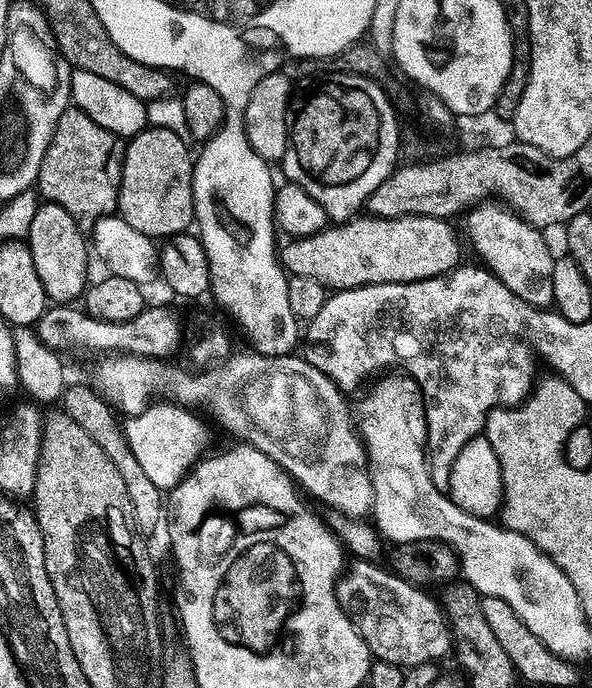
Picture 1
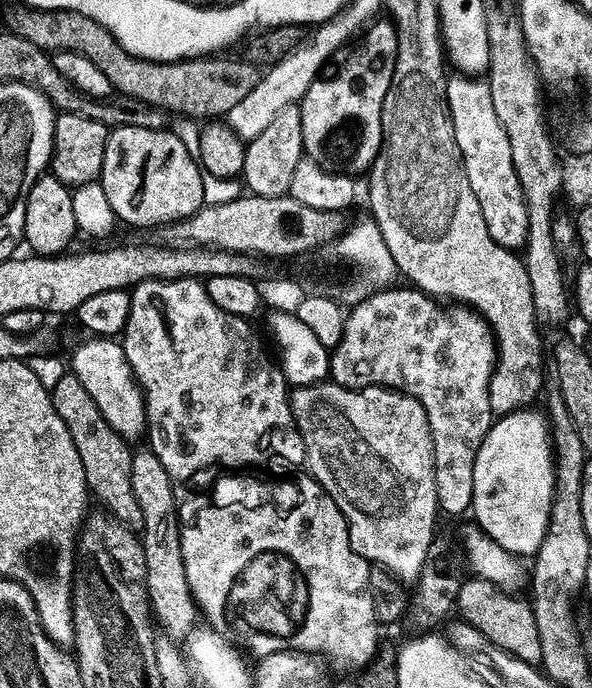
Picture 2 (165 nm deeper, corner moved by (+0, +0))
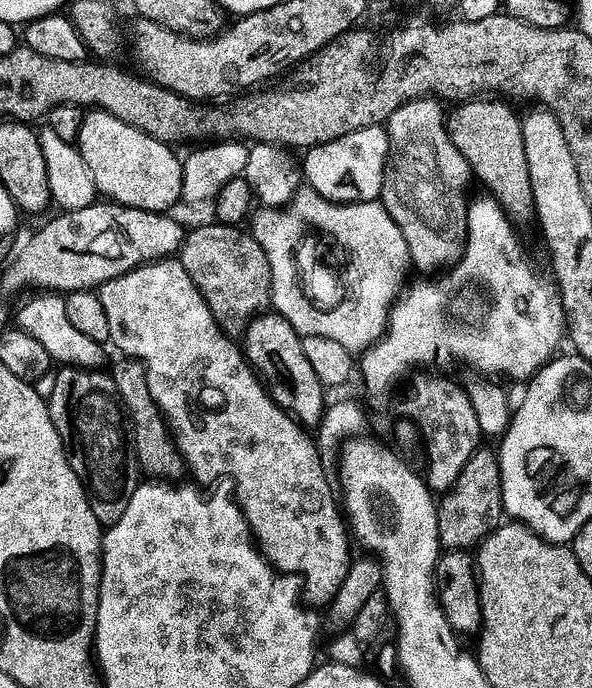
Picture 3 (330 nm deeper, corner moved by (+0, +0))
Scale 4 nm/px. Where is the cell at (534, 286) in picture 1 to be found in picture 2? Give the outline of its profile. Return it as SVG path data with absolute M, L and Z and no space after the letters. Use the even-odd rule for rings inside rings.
M456 75L449 77L447 100L454 122L455 138L462 151L462 161L466 166L470 185L482 206L484 219L494 242L508 250L523 251L528 245L529 212L514 168L510 138L498 118L491 88L485 79Z

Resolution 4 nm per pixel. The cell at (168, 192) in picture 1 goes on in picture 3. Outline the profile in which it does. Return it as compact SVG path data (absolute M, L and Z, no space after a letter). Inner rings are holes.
M92 110L84 117L84 125L80 128L78 147L82 158L86 160L94 176L96 191L101 197L125 208L141 208L144 212L167 213L177 203L181 203L183 194L184 165L181 157L175 156L169 145L163 144L144 132L139 132L134 126L114 118L109 112Z

